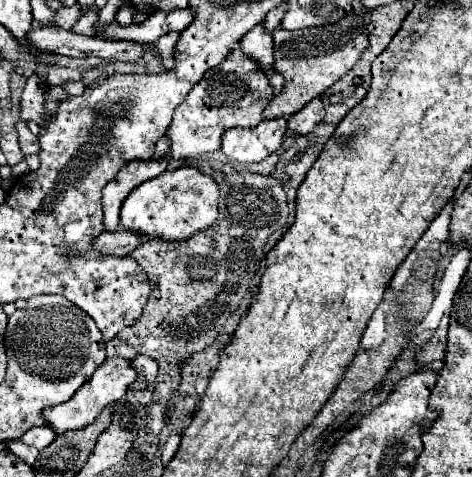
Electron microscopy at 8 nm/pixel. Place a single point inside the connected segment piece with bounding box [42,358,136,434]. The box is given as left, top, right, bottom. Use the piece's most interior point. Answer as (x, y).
(109, 383)

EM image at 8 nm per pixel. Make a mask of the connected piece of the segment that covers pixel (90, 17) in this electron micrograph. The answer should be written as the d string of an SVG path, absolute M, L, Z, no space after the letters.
M86 14L86 16L82 16L76 24L74 24L74 28L72 28L72 32L76 32L76 34L82 34L82 36L92 36L94 34L94 24L96 24L96 14Z

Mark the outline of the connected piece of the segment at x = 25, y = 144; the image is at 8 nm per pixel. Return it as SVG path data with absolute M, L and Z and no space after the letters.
M18 122L18 124L16 124L16 130L18 130L18 136L20 136L20 150L22 150L22 154L24 154L24 156L38 154L38 152L40 152L38 136L34 136L24 122Z

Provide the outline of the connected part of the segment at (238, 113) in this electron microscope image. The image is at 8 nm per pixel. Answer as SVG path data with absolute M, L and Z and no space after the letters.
M234 48L226 60L202 76L186 96L186 100L176 108L172 124L166 132L170 156L174 160L180 158L200 158L208 152L216 152L220 148L220 136L228 128L252 128L262 122L262 110L272 100L274 92L258 68L258 64L242 54L240 48Z

